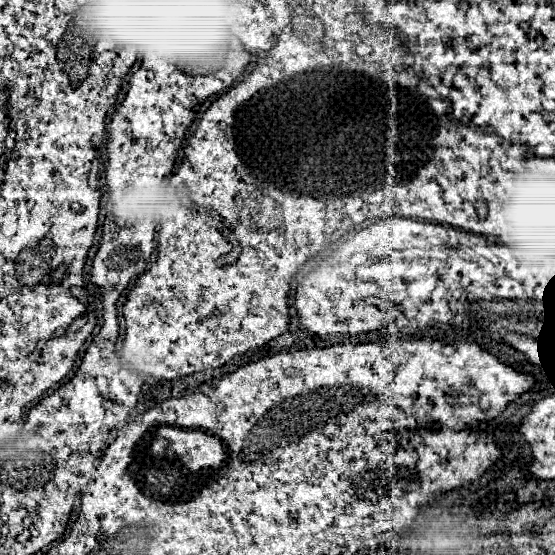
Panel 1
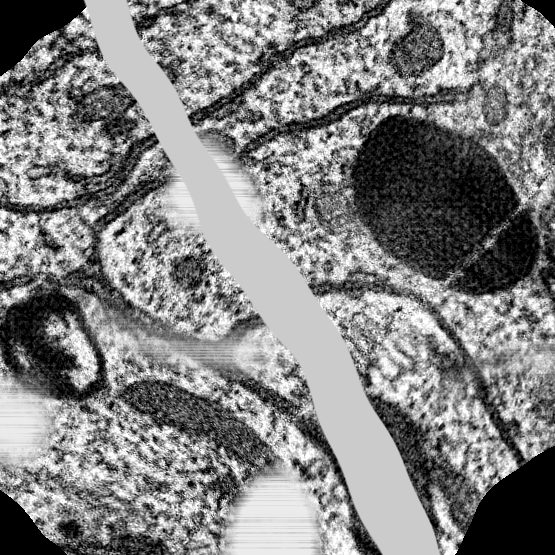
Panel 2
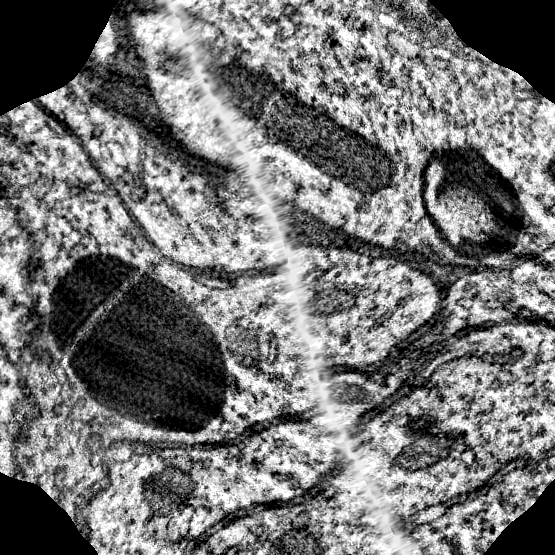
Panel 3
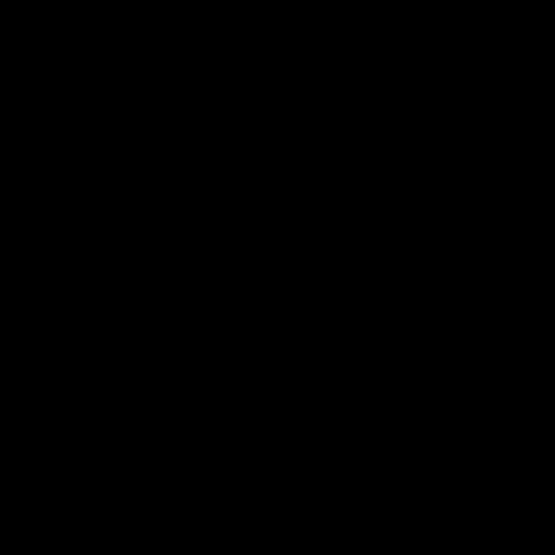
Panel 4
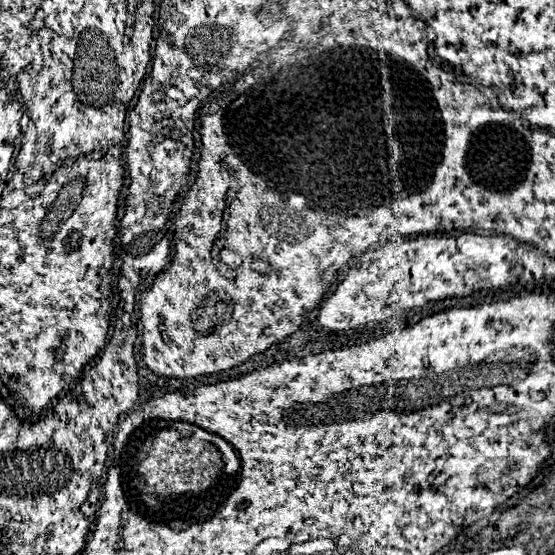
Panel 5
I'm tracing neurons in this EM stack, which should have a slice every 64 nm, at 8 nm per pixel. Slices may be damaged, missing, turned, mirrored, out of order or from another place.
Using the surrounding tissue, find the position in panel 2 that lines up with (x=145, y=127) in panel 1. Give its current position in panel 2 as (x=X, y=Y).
(x=315, y=72)

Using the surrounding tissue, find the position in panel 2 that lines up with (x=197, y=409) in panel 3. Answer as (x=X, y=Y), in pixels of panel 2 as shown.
(x=388, y=142)

